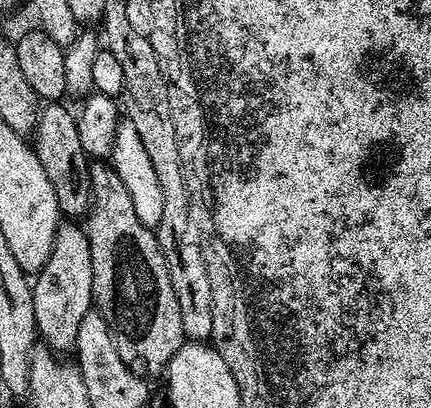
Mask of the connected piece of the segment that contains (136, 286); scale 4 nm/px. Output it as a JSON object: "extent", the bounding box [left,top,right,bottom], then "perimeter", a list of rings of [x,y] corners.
{"extent":[84,162,186,378],"perimeter":[[[94,162],[90,165],[90,210],[84,220],[86,237],[92,250],[92,294],[93,307],[104,318],[108,330],[112,334],[112,342],[116,342],[116,350],[120,358],[133,372],[143,378],[151,378],[165,373],[170,359],[180,350],[186,335],[180,322],[180,302],[176,302],[176,294],[172,290],[172,278],[168,278],[168,266],[164,262],[164,254],[158,245],[155,229],[144,226],[140,218],[136,218],[136,210],[132,207],[132,197],[124,187],[120,174],[116,174],[114,165],[109,162]]]}

